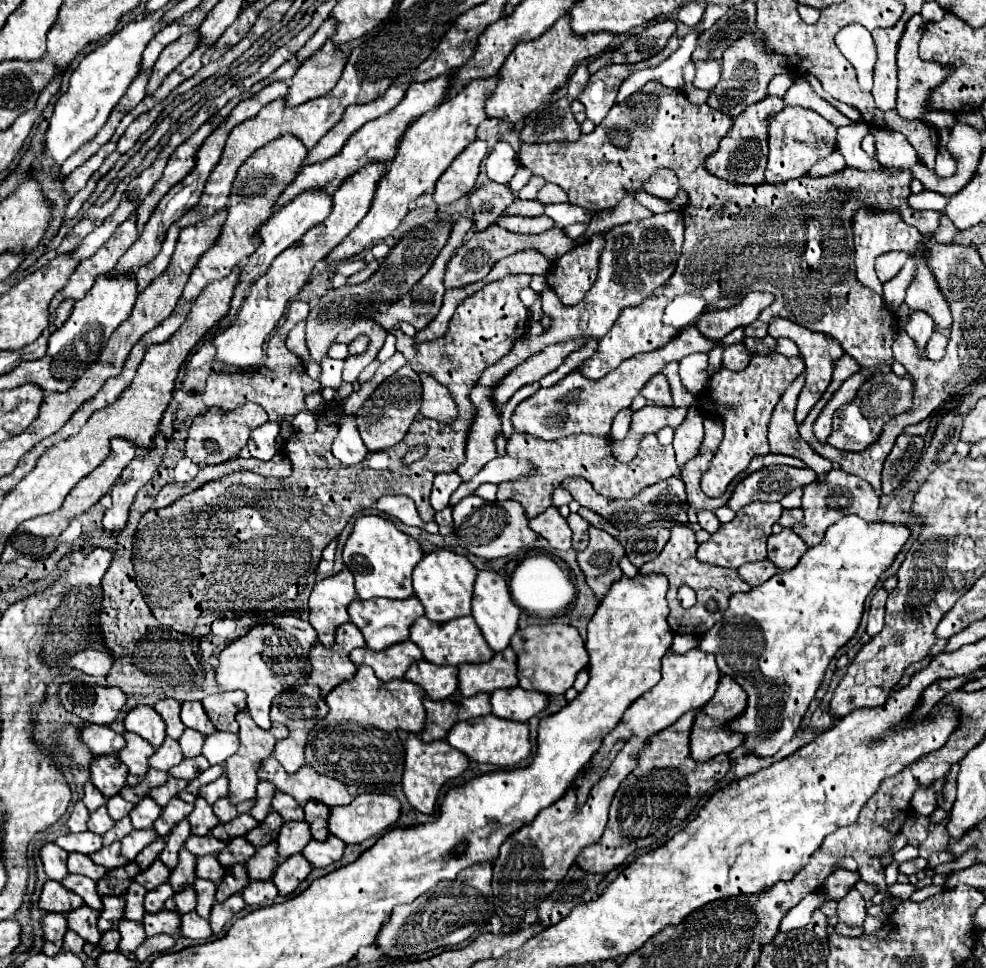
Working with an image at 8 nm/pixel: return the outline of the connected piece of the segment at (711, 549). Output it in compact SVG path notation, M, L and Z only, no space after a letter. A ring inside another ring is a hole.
M750 503L748 507L740 509L736 519L724 523L716 533L712 533L710 541L702 543L698 549L698 559L702 563L738 569L750 561L764 561L766 559L766 541L772 533L772 525L780 519L782 505L780 503ZM718 561L718 563L716 563Z

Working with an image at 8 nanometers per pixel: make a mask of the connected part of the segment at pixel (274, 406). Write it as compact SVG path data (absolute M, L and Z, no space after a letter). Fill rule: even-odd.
M292 301L288 307L286 321L276 329L272 339L268 341L266 349L266 361L263 365L257 366L252 373L236 375L236 373L218 373L210 375L206 381L206 391L204 391L204 403L206 407L219 406L224 410L235 409L238 405L244 404L244 401L254 401L262 405L268 413L268 417L274 421L276 417L288 417L296 415L304 407L304 397L308 393L318 390L319 381L308 377L304 363L296 355L294 357L278 357L278 345L286 345L286 337L290 329L308 317L308 303L304 301Z

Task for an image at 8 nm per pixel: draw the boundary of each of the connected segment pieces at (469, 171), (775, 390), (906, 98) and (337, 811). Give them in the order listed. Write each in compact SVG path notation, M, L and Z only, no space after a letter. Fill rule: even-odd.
M476 139L474 143L470 143L436 181L434 201L446 205L468 195L476 185L476 177L480 173L480 163L484 157L486 141Z
M774 353L770 357L754 355L750 365L740 373L722 368L711 376L708 395L702 397L700 405L706 411L722 417L726 433L714 459L710 461L708 470L701 478L700 487L708 497L720 497L730 485L730 481L750 465L752 457L770 453L766 437L770 415L786 387L802 373L804 361L800 357L784 357ZM726 405L732 409L726 409Z
M914 15L908 25L906 31L900 39L900 49L898 49L898 73L900 73L900 91L898 91L898 103L896 109L904 119L924 119L926 113L930 111L938 111L934 107L930 107L928 103L928 95L940 87L940 83L944 83L946 77L950 77L954 73L952 65L938 65L938 63L926 63L918 57L918 41L922 37L924 31L924 21L920 15Z
M358 795L350 805L332 807L330 833L344 843L362 843L390 829L400 817L400 801L392 795Z

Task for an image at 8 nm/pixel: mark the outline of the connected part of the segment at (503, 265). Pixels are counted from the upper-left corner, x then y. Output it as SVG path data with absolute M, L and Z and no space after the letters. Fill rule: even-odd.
M524 249L516 255L510 255L506 259L500 259L492 271L486 275L486 279L480 281L480 287L504 279L509 274L528 274L546 276L550 271L550 261L536 249Z

